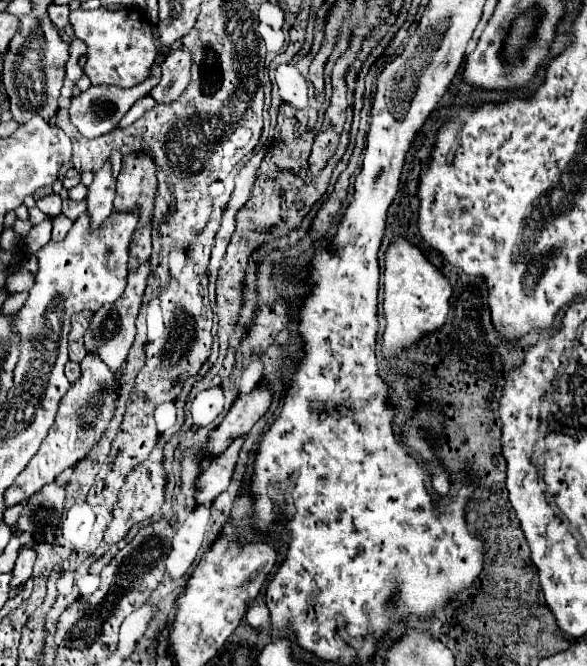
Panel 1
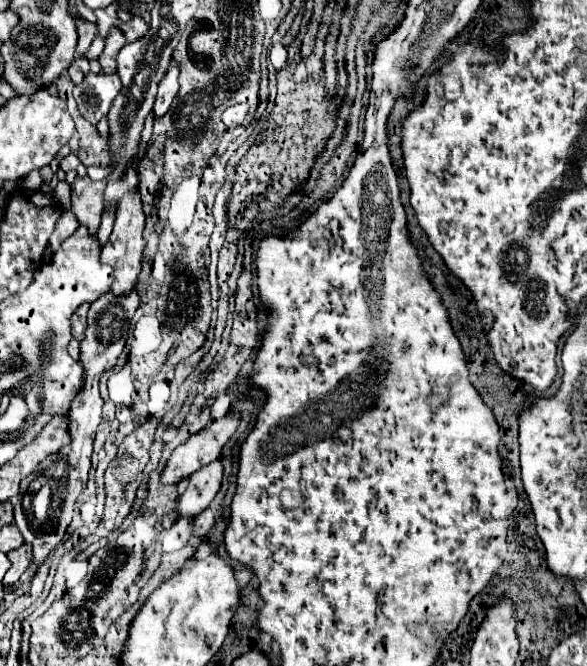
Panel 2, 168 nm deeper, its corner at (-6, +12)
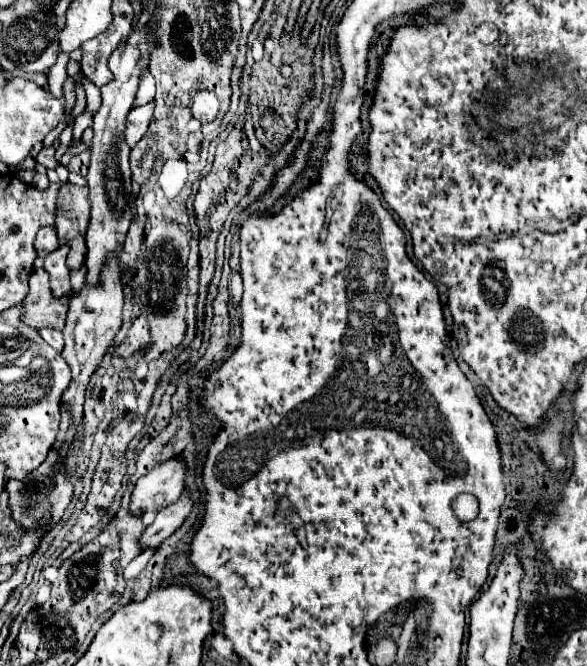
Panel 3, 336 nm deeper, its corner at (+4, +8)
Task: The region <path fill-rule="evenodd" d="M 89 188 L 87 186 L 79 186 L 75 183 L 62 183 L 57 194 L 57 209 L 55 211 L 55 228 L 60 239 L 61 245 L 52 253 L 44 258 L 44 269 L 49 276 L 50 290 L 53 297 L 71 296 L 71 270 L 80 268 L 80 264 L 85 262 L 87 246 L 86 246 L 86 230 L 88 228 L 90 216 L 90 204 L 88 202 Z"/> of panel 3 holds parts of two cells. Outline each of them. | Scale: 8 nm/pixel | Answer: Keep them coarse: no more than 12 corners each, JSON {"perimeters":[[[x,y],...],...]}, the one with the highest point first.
{"perimeters":[[[62,183],[55,228],[70,270],[85,262],[89,188]],[[68,244],[44,258],[53,297],[71,296]]]}

